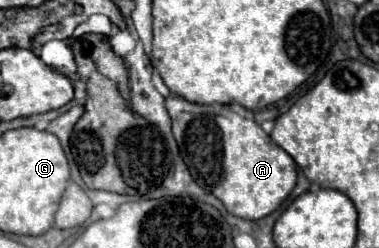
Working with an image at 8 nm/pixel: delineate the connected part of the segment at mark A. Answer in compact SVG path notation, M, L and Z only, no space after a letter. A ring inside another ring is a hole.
M167 96L165 108L173 120L173 136L181 158L193 180L217 196L229 214L245 220L265 218L275 212L295 188L295 160L279 148L255 120L243 118L219 104L203 106L177 96Z

